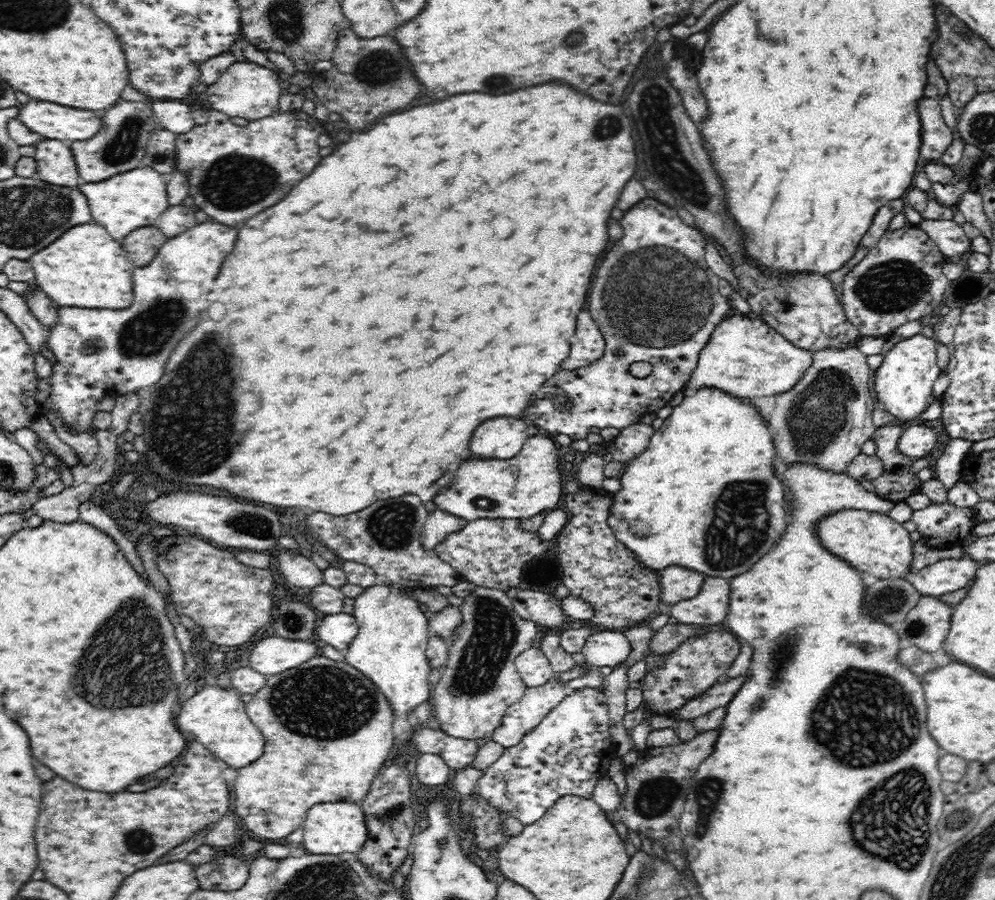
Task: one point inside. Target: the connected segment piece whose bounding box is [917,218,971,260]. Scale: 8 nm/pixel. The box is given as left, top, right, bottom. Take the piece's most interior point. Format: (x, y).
(948, 236)

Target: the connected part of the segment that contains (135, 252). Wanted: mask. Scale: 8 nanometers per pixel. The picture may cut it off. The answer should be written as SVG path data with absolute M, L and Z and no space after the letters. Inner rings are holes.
M149 226L133 230L128 238L122 240L128 258L134 266L150 264L158 249L168 240L168 237L157 227Z

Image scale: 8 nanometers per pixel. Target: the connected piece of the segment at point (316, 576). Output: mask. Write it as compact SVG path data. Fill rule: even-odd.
M284 552L274 558L275 571L284 585L300 589L314 589L322 586L324 572L318 566L297 552Z

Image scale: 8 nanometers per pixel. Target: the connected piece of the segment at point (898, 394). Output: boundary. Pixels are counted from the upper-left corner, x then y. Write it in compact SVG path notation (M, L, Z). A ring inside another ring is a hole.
M922 333L912 336L912 338L901 338L897 342L888 346L884 353L884 359L875 370L874 390L876 398L882 404L882 408L888 413L892 413L900 422L908 422L917 419L934 402L936 396L933 391L933 384L938 380L941 368L937 365L936 346L938 342L935 338L927 338Z

